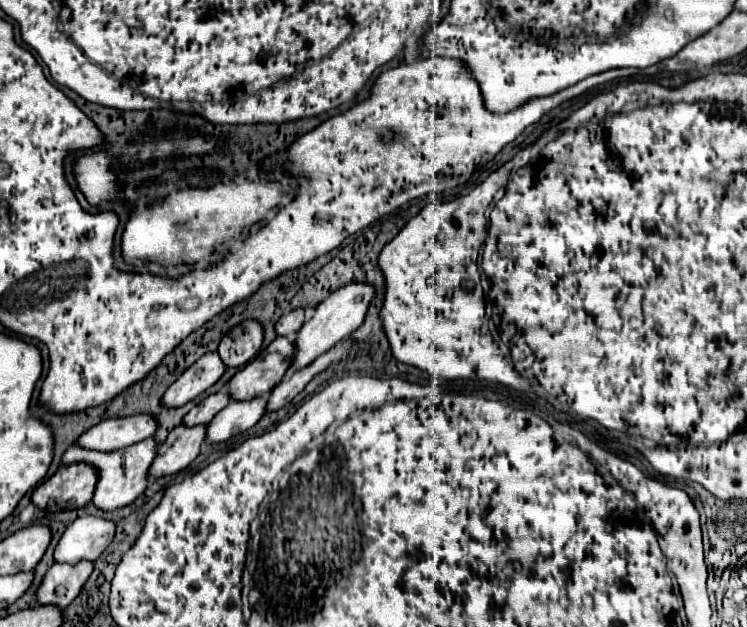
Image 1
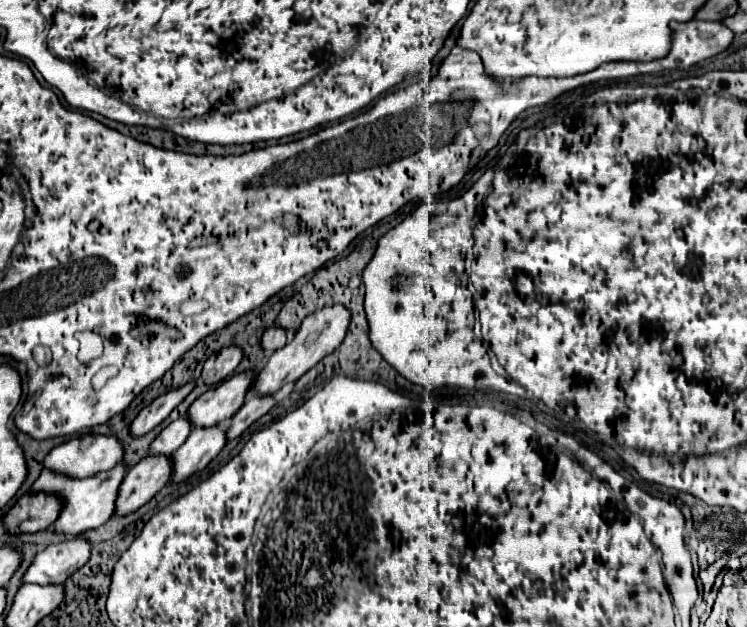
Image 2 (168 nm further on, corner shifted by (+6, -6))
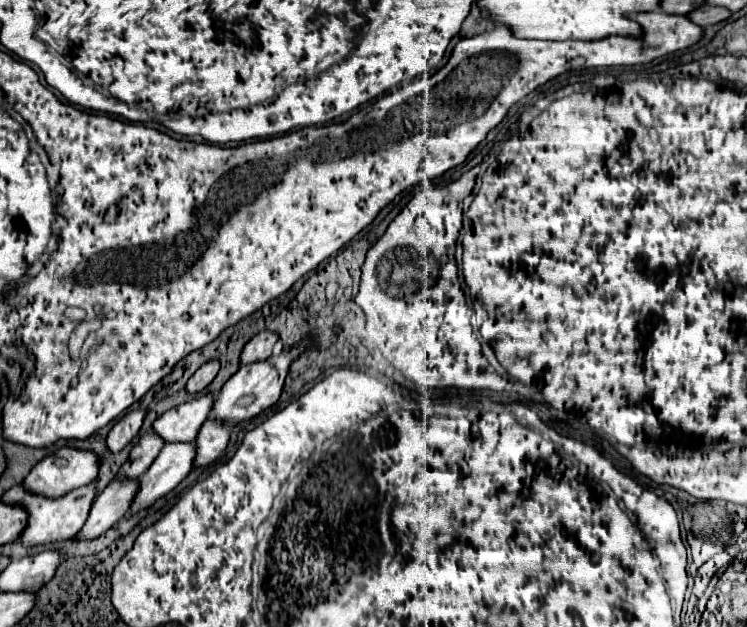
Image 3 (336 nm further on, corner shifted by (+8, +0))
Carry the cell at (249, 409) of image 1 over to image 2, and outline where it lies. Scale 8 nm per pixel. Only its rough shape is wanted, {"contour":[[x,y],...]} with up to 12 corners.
{"contour":[[224,426],[192,430],[172,454],[170,482],[184,482],[218,456]]}

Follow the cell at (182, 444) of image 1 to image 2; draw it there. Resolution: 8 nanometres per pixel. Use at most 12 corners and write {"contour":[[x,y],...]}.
{"contour":[[146,456],[118,488],[114,516],[144,506],[170,480],[170,456]]}

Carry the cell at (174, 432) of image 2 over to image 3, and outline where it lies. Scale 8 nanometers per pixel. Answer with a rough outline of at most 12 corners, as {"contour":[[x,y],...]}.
{"contour":[[156,432],[144,434],[116,478],[138,480],[162,450]]}

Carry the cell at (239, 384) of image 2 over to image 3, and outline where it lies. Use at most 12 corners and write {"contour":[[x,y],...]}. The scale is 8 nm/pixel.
{"contour":[[214,394],[162,414],[152,428],[166,442],[190,442],[210,416]]}

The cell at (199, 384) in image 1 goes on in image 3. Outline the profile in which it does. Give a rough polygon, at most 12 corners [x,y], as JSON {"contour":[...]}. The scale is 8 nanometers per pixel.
{"contour":[[132,410],[106,438],[112,452],[134,440],[146,410]]}

